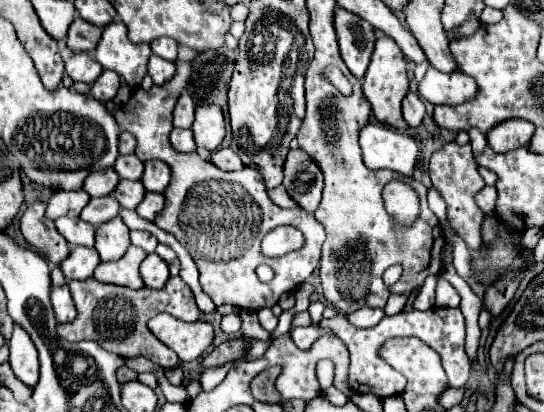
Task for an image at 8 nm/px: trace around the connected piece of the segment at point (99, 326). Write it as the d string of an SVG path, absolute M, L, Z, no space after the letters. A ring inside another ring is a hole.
M95 278L73 280L69 282L69 288L71 288L73 302L77 306L77 318L69 324L57 324L57 336L61 340L69 340L69 342L93 340L113 354L119 354L123 358L145 356L165 370L175 368L179 358L173 350L165 348L163 344L159 344L155 336L151 336L151 330L147 328L149 318L157 316L159 312L167 312L187 322L199 320L199 308L195 304L193 292L181 278L169 278L167 284L159 290L149 290L149 288L129 290L115 284L103 284Z

